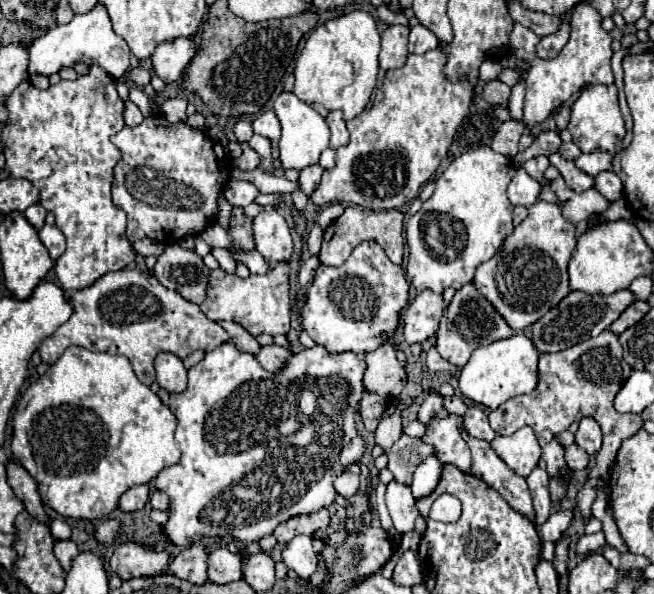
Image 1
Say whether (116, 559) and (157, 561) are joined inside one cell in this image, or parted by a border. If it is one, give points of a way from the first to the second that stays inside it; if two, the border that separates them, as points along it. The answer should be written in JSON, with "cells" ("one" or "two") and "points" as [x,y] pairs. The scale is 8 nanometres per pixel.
{"cells":"one","points":[[136,560]]}

